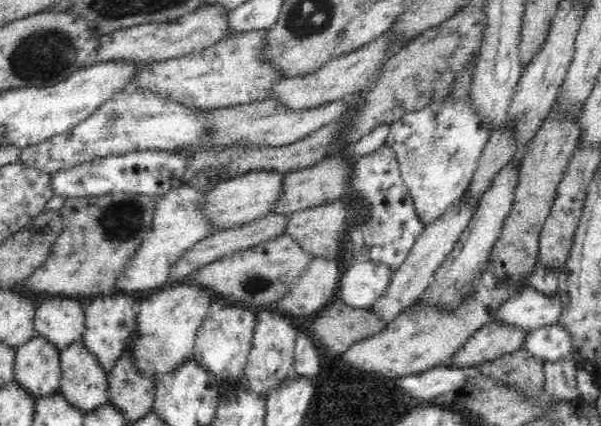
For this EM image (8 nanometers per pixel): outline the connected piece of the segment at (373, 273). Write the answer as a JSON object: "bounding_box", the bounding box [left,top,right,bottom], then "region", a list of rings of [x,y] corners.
{"bounding_box":[338,262,391,308],"region":[[[354,262],[342,273],[338,293],[340,305],[370,308],[388,289],[391,269],[380,262]]]}

